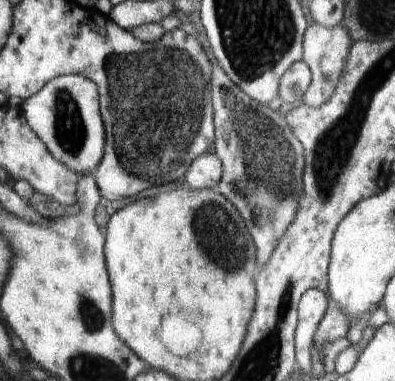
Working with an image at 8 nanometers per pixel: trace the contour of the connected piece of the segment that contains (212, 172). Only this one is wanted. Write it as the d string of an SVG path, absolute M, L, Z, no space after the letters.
M211 151L198 156L185 174L185 185L192 190L206 190L218 186L223 174L223 164Z

